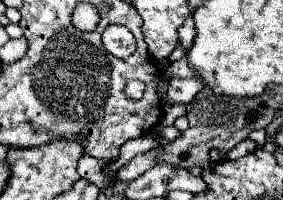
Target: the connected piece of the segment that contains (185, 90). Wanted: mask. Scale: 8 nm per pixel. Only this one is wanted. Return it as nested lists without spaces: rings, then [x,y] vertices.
[[[174,77],[170,79],[170,87],[166,91],[166,103],[174,105],[174,103],[190,103],[198,91],[204,89],[204,83],[196,77],[190,79],[180,79]]]

